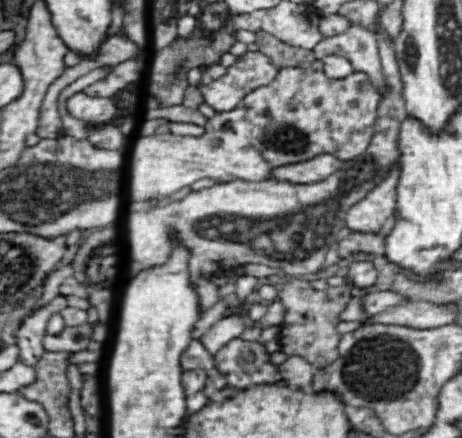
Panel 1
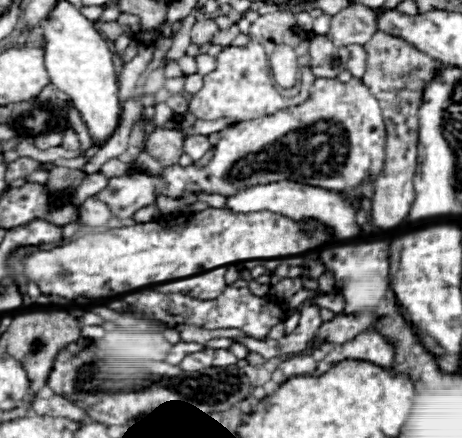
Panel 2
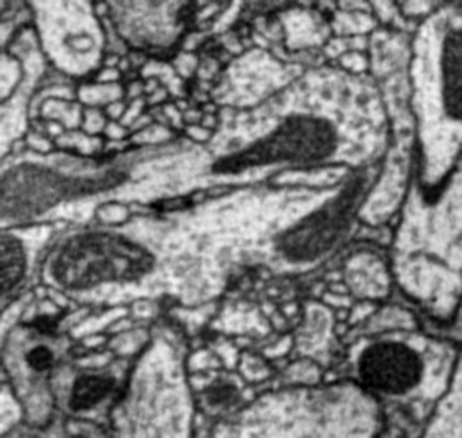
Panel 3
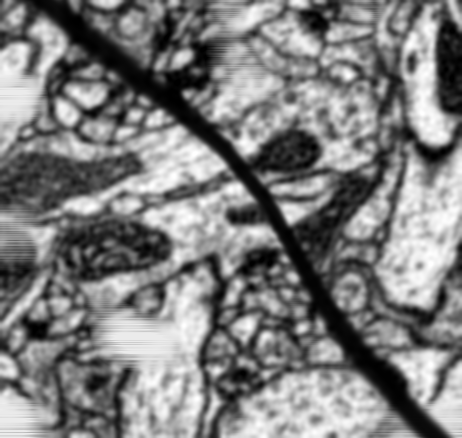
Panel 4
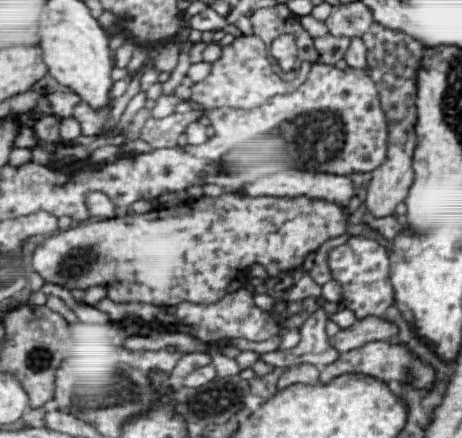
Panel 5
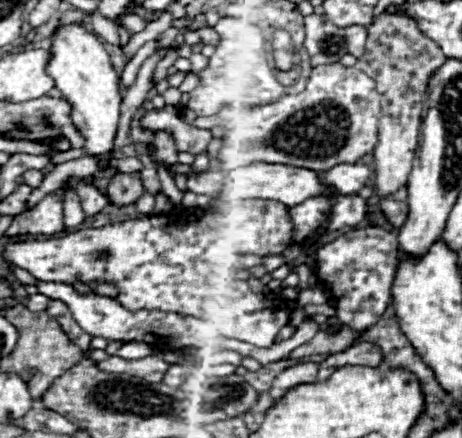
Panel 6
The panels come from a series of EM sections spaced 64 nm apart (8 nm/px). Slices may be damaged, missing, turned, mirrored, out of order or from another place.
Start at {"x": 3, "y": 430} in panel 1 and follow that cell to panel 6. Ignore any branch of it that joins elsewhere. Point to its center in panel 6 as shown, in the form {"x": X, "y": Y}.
{"x": 0, "y": 398}

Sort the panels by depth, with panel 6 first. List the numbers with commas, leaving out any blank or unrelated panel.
6, 2, 5, 3, 4, 1

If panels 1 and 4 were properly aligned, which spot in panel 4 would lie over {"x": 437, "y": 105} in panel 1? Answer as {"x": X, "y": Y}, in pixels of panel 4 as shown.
{"x": 439, "y": 111}

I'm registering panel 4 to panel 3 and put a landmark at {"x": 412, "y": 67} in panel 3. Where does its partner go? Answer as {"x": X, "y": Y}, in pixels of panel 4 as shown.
{"x": 405, "y": 73}

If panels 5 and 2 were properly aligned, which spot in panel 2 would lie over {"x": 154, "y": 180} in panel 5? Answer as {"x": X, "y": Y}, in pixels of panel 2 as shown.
{"x": 155, "y": 193}

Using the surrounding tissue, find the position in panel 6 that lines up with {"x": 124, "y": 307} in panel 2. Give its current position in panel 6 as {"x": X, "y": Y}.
{"x": 125, "y": 326}

